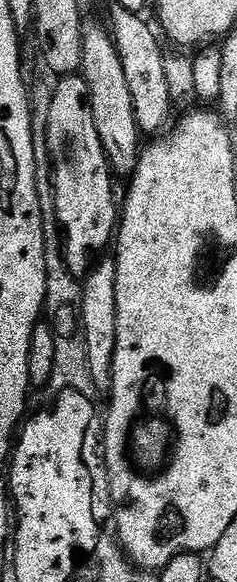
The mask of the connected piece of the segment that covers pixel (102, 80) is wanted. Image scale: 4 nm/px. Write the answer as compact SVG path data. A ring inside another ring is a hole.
M85 22L82 29L82 65L79 74L83 75L90 89L90 109L94 109L94 125L98 129L98 137L102 137L102 149L106 153L108 163L117 176L131 176L140 160L142 136L138 129L138 121L134 121L134 100L130 97L130 88L122 69L122 60L118 57L118 49L112 40L112 32L105 24L103 27L100 23Z

